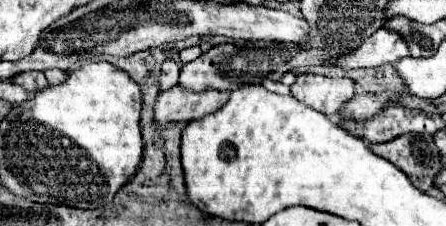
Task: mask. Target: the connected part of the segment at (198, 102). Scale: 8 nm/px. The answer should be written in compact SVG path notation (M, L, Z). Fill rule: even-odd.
M173 86L159 94L155 104L155 120L163 128L169 122L191 122L193 118L203 118L207 114L217 112L227 100L231 92L219 90L181 90L181 86Z

